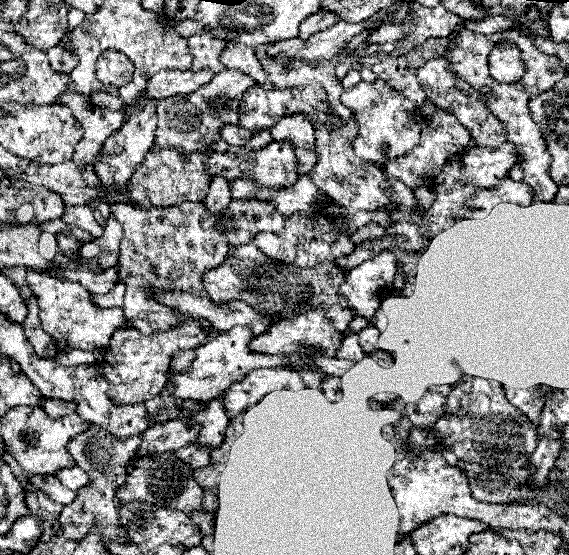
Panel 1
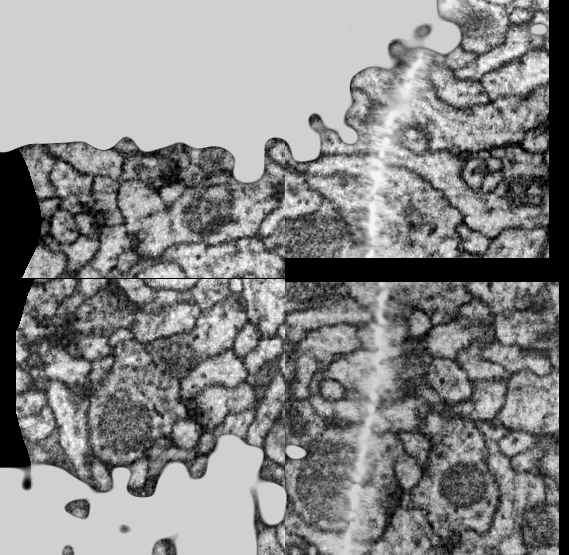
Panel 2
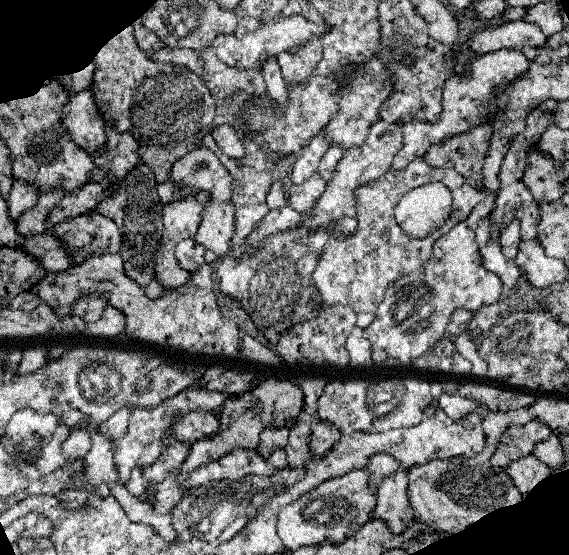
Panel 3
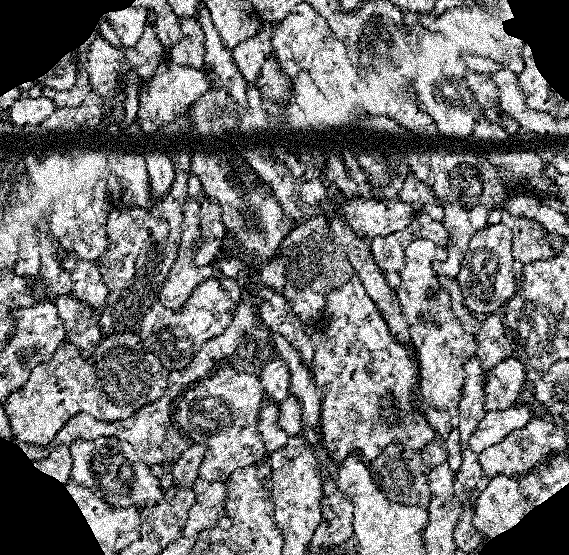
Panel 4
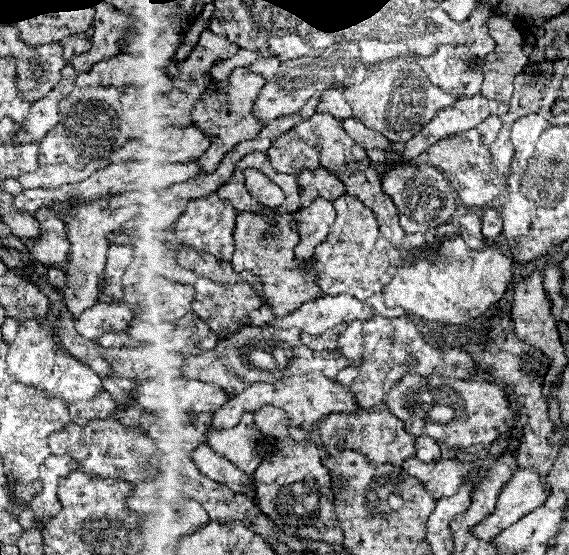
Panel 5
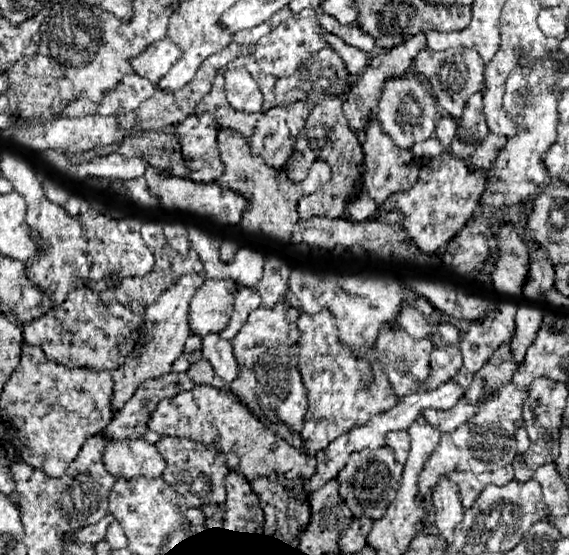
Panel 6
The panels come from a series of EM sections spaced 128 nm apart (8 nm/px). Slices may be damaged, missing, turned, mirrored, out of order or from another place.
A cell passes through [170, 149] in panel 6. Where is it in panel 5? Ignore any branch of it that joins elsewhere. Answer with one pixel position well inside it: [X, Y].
[205, 266]

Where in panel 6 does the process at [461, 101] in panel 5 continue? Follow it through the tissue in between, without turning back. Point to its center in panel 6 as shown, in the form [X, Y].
[362, 98]

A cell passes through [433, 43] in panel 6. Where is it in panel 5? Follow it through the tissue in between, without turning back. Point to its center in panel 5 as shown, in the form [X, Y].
[498, 69]

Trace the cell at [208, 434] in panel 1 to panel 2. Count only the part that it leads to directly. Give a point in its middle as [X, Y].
[408, 414]

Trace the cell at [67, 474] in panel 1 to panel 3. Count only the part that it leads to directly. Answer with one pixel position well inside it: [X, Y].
[21, 196]

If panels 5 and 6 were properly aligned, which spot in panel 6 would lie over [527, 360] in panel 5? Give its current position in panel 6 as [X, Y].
[498, 281]

